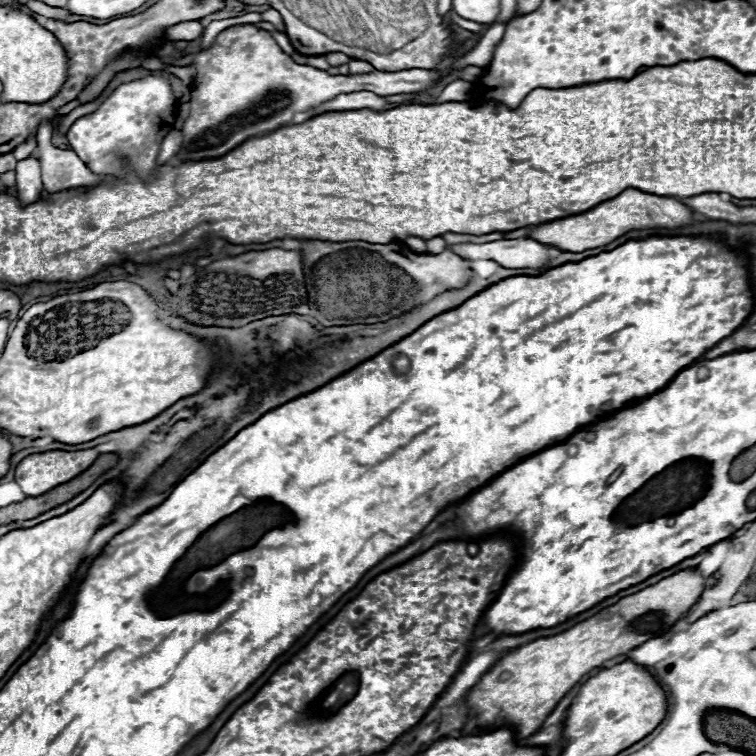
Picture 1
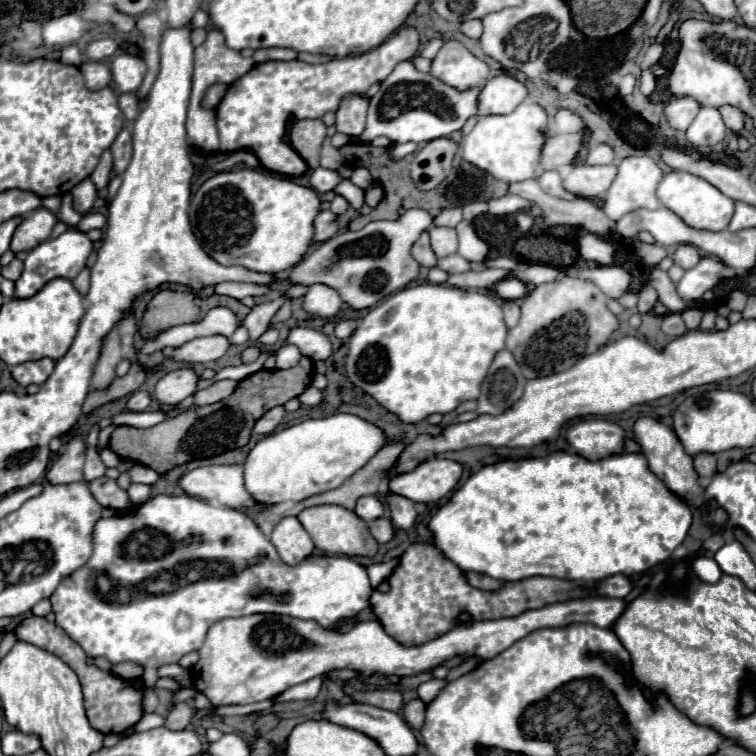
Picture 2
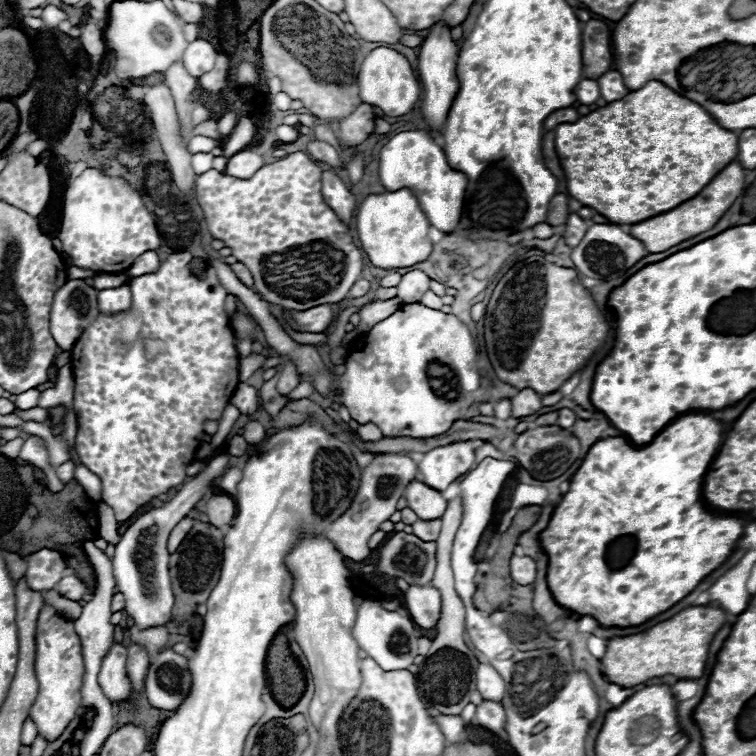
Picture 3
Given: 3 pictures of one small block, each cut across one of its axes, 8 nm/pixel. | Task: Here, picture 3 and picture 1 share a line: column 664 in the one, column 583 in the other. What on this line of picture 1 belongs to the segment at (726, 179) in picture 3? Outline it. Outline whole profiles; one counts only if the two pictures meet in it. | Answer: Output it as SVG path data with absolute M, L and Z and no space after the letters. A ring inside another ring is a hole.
M628 188L622 194L618 194L616 198L600 202L598 206L594 206L582 214L550 220L550 222L544 222L538 226L528 226L528 230L530 230L528 238L536 240L540 244L556 246L564 252L584 252L588 248L604 246L604 244L616 240L618 236L626 234L628 230L678 228L678 226L688 226L692 222L694 222L694 212L688 210L682 202L678 202L674 198L666 198L666 196L646 194L646 192L640 192L636 188Z

